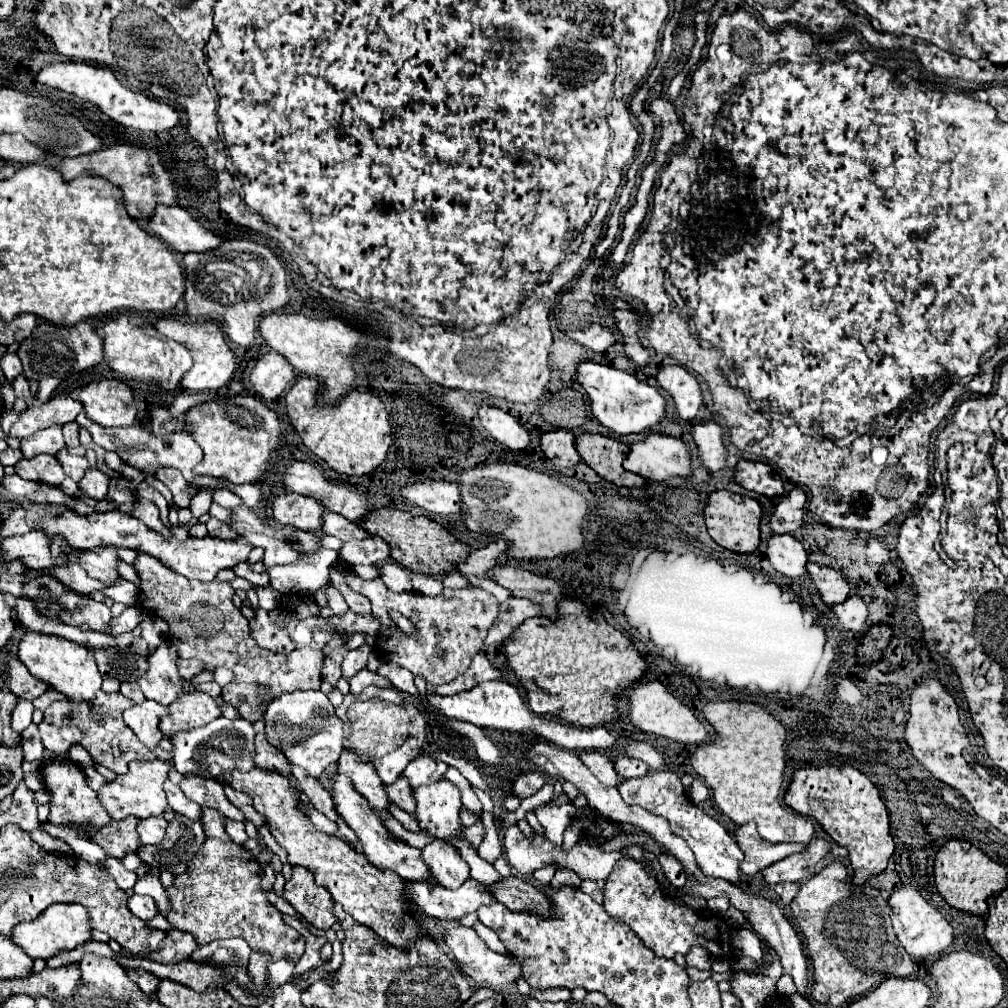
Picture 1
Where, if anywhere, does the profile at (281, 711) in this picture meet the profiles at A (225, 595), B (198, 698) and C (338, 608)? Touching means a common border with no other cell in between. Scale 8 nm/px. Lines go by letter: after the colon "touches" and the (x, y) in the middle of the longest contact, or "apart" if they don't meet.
A: touches (295, 690)
B: apart
C: apart

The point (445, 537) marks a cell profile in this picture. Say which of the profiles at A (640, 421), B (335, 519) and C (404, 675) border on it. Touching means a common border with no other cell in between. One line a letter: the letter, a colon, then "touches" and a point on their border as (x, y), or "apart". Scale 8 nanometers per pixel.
A: apart
B: touches (365, 527)
C: apart

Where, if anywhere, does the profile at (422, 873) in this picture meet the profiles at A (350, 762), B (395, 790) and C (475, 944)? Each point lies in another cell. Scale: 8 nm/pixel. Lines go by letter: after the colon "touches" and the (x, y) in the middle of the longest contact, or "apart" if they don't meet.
A: touches (356, 790)
B: apart
C: apart

